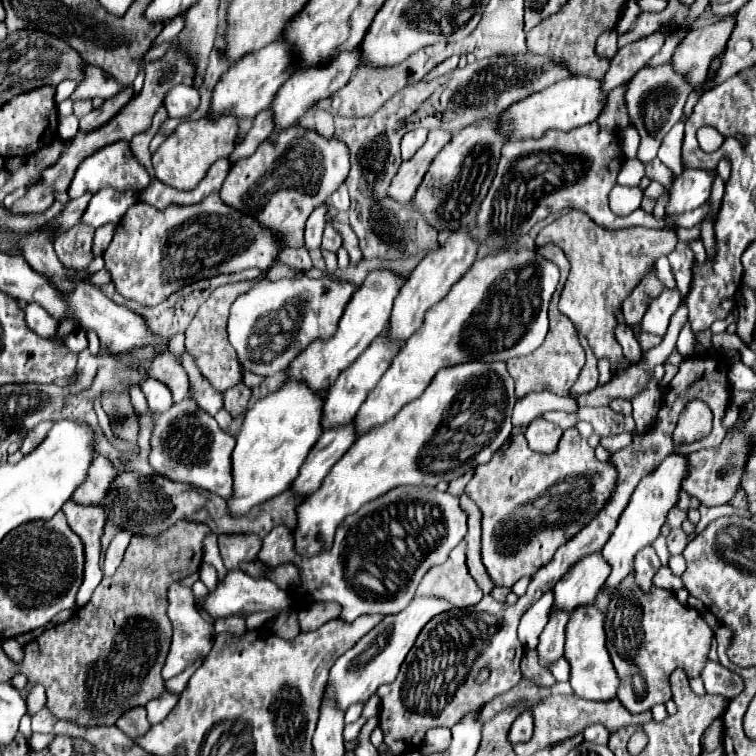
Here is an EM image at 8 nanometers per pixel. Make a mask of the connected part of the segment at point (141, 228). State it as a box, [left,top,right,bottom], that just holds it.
[105,191,283,307]

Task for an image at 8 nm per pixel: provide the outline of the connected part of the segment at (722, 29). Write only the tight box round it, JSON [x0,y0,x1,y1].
[671,15,733,87]

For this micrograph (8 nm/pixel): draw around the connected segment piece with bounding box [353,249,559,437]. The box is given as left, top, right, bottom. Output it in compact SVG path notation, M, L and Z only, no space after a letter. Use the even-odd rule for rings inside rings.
M507 249L475 261L451 291L427 311L423 327L401 345L393 363L357 411L353 419L355 435L361 437L369 429L391 421L403 405L423 393L441 367L469 361L507 361L533 353L547 335L547 307L557 283L557 265L535 251Z

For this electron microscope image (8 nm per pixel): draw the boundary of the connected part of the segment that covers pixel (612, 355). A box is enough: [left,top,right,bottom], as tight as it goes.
[535,209,675,369]

